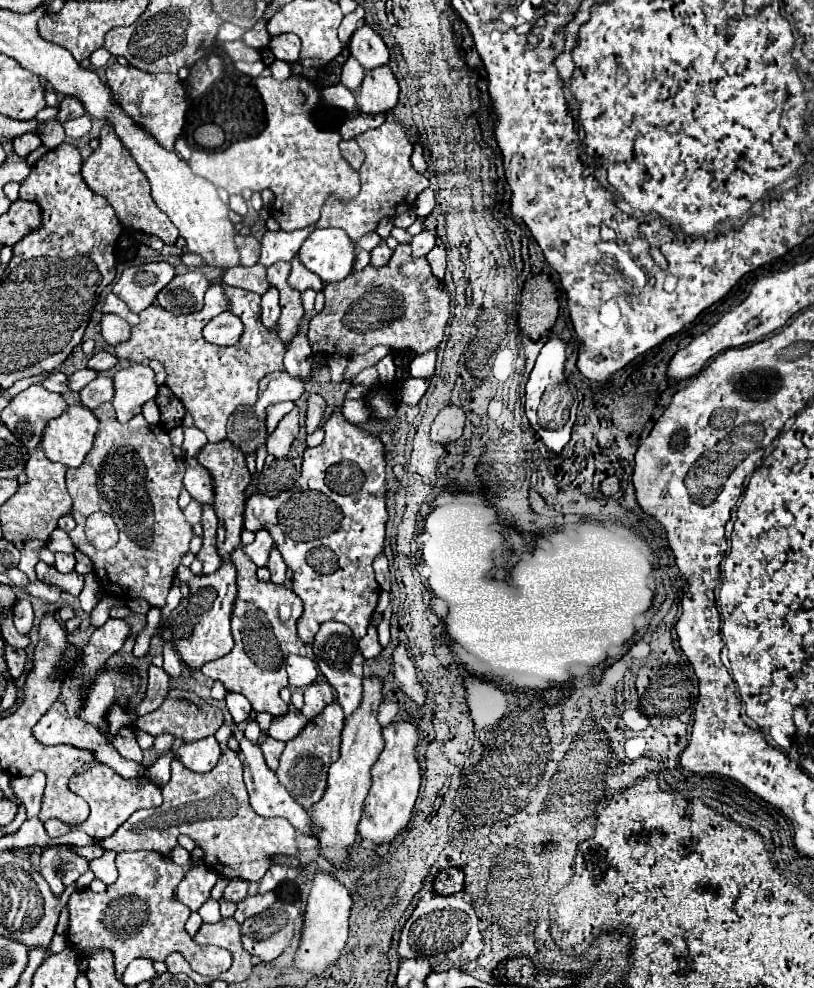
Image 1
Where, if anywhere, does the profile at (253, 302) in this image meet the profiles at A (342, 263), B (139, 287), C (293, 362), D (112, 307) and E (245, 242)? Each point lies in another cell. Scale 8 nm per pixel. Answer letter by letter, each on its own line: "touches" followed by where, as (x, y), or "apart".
A: apart
B: touches (145, 308)
C: touches (283, 357)
D: touches (138, 321)
E: apart

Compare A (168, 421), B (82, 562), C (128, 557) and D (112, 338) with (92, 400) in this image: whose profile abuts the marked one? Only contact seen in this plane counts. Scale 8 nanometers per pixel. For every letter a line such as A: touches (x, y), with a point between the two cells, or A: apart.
A: apart
B: apart
C: touches (101, 404)
D: apart

